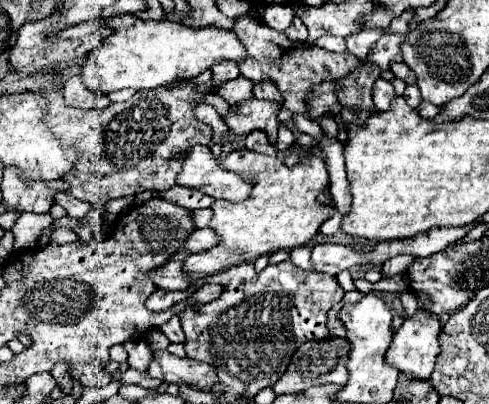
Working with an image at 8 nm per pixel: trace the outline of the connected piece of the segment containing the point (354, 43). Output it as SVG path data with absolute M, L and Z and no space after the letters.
M363 28L363 30L359 30L357 34L349 34L349 36L345 38L347 50L349 50L353 56L365 60L365 58L367 58L367 52L373 48L373 44L375 44L381 36L383 36L383 30Z

